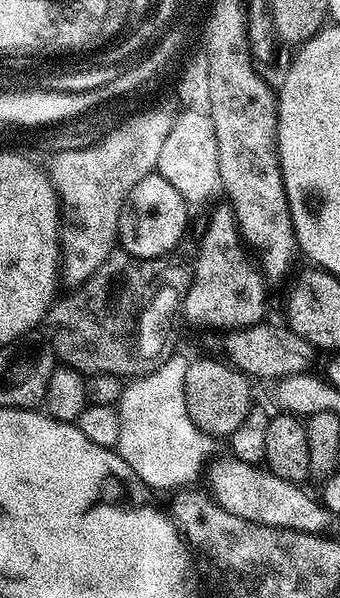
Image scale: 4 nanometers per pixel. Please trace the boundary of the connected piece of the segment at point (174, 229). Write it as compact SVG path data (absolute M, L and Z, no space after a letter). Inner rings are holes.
M151 174L143 177L135 189L125 199L121 207L121 216L117 226L117 238L120 246L128 255L140 259L154 259L178 250L181 238L185 235L185 226L189 223L189 211L185 198L171 185L171 181L162 175Z

